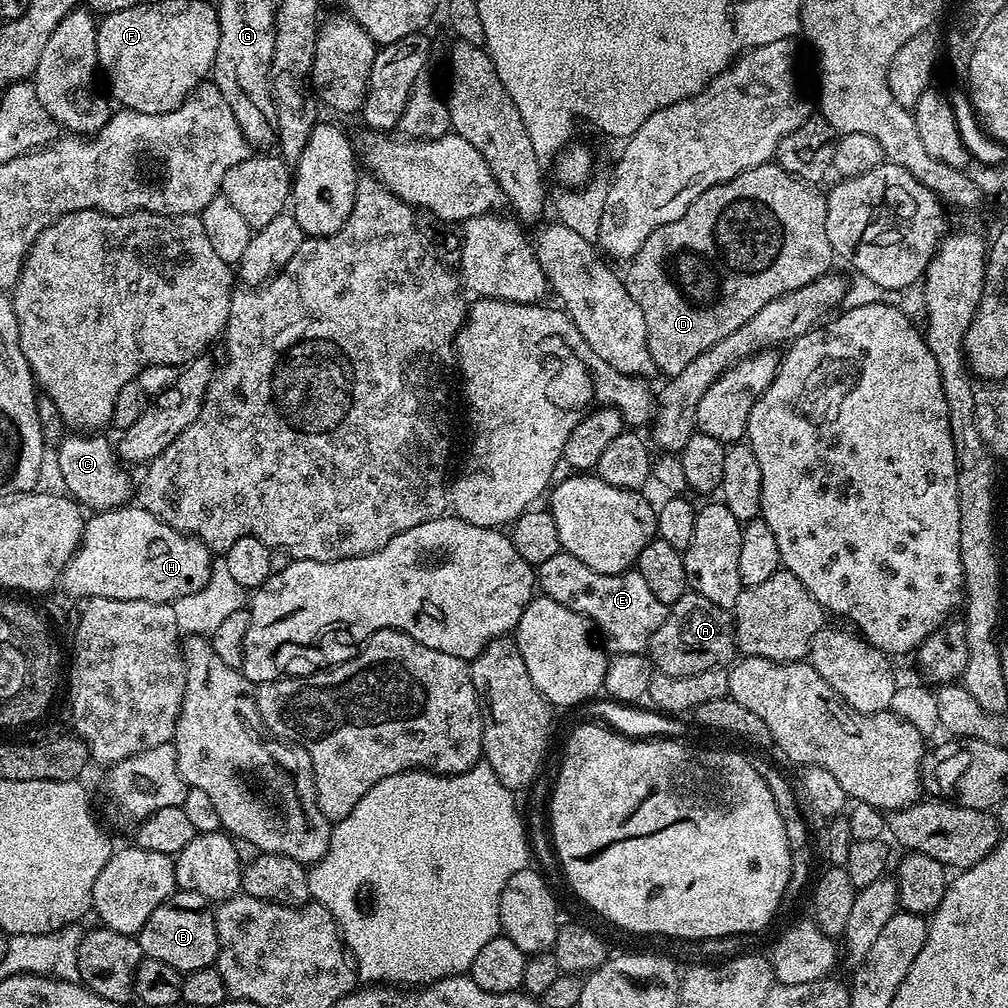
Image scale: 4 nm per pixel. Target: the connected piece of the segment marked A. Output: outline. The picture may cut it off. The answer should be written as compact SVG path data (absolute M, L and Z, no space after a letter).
M688 590L669 607L662 626L654 630L646 652L655 671L671 676L702 674L702 670L731 665L738 656L733 613L714 606L710 598Z

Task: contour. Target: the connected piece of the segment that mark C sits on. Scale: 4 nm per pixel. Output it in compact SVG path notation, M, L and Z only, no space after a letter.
M68 434L60 441L56 452L56 468L64 479L67 495L93 513L109 512L112 508L123 508L133 499L134 484L118 463L114 448L108 445L104 434Z

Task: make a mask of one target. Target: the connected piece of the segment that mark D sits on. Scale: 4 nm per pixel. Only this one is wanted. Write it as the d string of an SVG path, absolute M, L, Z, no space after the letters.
M775 162L754 166L750 170L706 190L706 194L697 198L690 206L690 210L686 210L686 214L682 214L682 218L674 218L674 222L666 222L662 226L658 226L650 234L650 238L646 238L646 242L642 242L642 250L638 250L638 254L633 260L627 261L628 273L625 271L622 279L630 290L630 298L634 298L634 302L638 302L638 306L646 318L648 349L654 358L657 369L661 373L665 372L663 374L665 377L671 378L682 374L682 370L686 370L686 366L690 366L690 362L694 362L694 358L698 358L698 354L710 350L710 346L714 346L722 338L734 334L734 330L738 330L738 326L750 322L750 318L754 318L754 314L758 314L758 310L762 310L762 306L766 306L766 302L787 292L798 290L798 286L806 286L806 282L814 282L814 278L825 275L831 269L828 267L831 266L832 260L834 261L834 253L830 246L830 238L826 238L826 196L823 191L819 192L818 189L820 188L792 176Z

